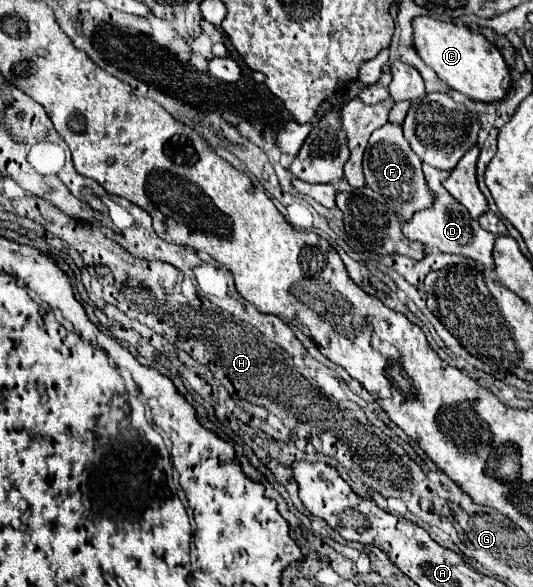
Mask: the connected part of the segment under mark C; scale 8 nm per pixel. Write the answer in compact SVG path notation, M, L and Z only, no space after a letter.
M417 16L413 20L413 30L413 44L419 58L453 90L475 102L499 102L507 96L511 88L511 70L501 52L481 34L471 32L463 24L441 22L429 16Z

